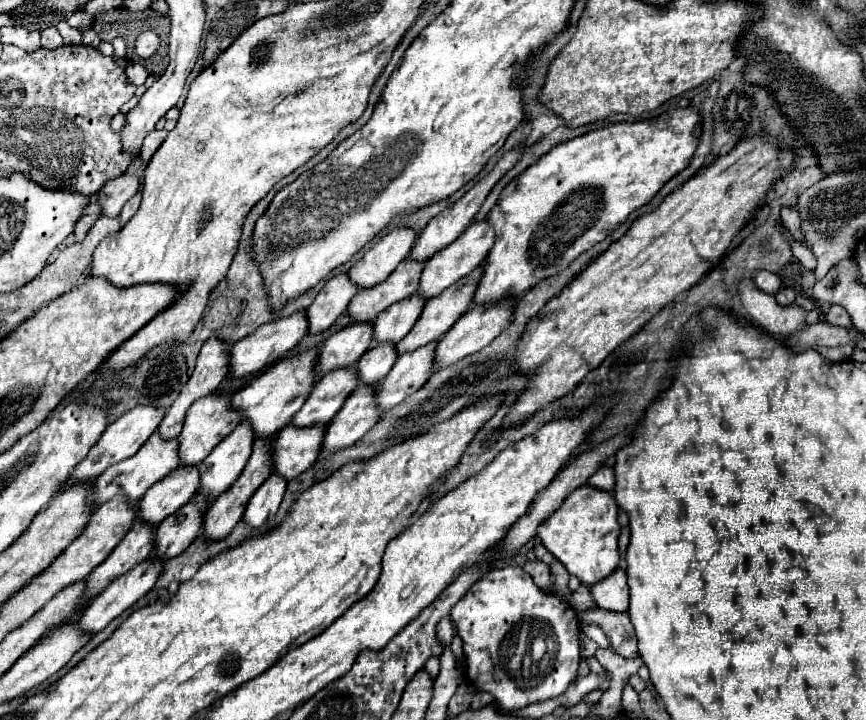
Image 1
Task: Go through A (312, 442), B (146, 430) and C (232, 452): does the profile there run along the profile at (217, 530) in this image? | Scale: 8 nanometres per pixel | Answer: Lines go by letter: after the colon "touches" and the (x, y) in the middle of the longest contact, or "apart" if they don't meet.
A: touches (271, 456)
B: apart
C: touches (240, 472)

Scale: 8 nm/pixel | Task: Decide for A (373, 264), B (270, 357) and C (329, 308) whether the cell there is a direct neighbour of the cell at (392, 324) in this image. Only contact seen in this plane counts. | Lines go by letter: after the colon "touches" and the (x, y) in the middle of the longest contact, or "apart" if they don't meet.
A: apart
B: apart
C: apart

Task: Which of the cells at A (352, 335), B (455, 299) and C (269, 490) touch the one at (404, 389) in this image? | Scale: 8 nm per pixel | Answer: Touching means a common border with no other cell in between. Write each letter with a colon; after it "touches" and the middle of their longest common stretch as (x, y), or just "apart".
A: apart
B: touches (416, 349)
C: apart

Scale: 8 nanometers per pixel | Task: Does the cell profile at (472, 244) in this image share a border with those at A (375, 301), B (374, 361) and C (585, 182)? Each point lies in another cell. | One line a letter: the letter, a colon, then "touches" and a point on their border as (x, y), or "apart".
A: touches (420, 276)
B: apart
C: touches (494, 238)

